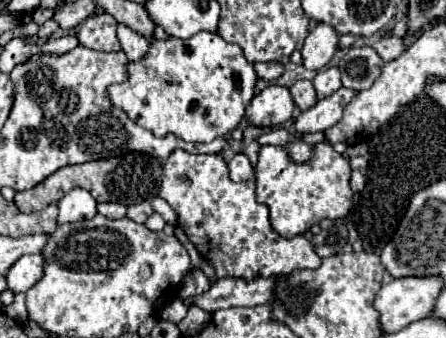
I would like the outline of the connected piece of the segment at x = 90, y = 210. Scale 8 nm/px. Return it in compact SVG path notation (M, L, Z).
M72 189L58 201L58 223L72 223L96 215L96 201L86 189Z

